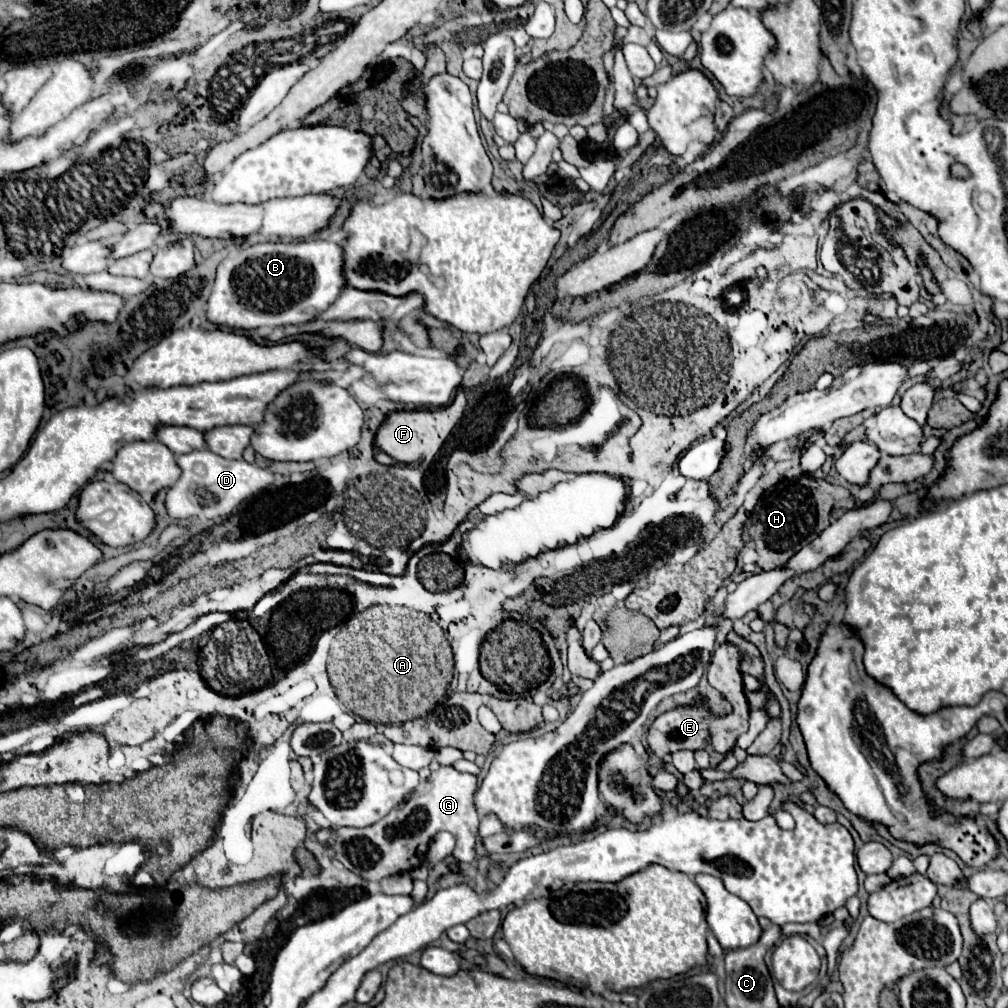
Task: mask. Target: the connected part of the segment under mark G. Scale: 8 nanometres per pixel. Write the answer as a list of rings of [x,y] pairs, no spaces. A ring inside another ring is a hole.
[[[438,768],[430,774],[426,782],[420,782],[416,790],[406,798],[404,804],[394,808],[388,816],[368,828],[340,828],[336,832],[320,830],[316,838],[320,842],[328,842],[330,836],[336,838],[334,852],[336,858],[354,874],[368,882],[380,882],[382,878],[410,872],[412,868],[420,866],[426,858],[426,850],[430,840],[442,828],[454,834],[458,842],[458,862],[472,862],[476,852],[476,836],[478,836],[478,822],[480,816],[474,808],[474,794],[476,794],[476,776],[458,772],[456,768]]]

